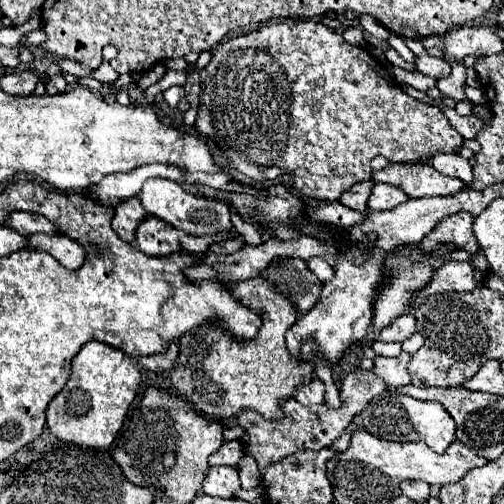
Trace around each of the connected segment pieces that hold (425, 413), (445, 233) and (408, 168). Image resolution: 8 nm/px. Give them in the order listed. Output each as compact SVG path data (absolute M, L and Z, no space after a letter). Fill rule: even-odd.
M389 389L389 393L383 393L383 397L377 397L373 405L367 407L361 415L363 429L387 441L423 441L435 453L443 453L455 441L455 421L449 413L433 401L415 401L413 397L405 397L395 391L397 389Z
M459 211L455 215L443 217L437 223L437 227L419 245L427 253L435 251L439 245L445 245L445 243L471 253L471 257L475 257L475 259L471 259L471 263L475 267L475 279L481 285L481 281L489 273L489 263L479 249L479 243L471 231L471 223L473 223L473 215L467 211Z
M389 163L381 171L371 173L373 181L389 183L407 193L409 199L431 197L431 195L455 195L465 185L459 179L443 177L431 165L409 165L409 163Z

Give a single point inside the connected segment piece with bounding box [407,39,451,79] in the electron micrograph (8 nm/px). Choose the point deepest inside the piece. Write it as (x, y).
(427, 64)

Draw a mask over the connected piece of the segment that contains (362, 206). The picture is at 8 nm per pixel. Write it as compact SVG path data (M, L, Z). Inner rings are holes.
M361 181L359 185L353 185L347 193L341 195L339 203L349 207L349 209L355 209L355 211L361 211L365 213L367 211L367 197L371 193L371 187L373 187L373 181Z

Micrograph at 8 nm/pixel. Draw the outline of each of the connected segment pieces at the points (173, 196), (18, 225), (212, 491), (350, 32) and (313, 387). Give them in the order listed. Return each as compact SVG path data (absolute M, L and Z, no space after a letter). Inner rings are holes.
M149 179L143 185L143 191L139 195L141 205L147 209L147 213L159 217L161 221L167 221L169 225L175 225L187 233L197 233L197 235L211 235L217 233L219 229L231 229L231 215L229 207L223 201L213 201L213 199L199 199L185 191L179 183L169 181L169 179Z
M15 211L7 223L7 227L15 229L17 233L23 235L35 235L35 233L45 233L45 235L57 235L59 229L47 221L43 215L35 215L35 213L23 213L23 211Z
M209 467L203 481L203 493L211 497L229 499L237 489L241 489L237 467Z
M349 27L349 29L345 29L345 31L343 31L343 37L345 37L351 45L364 46L364 35L360 28Z
M311 379L305 385L299 385L293 393L293 399L299 401L301 405L317 405L323 403L323 395L325 395L325 385L319 379Z

